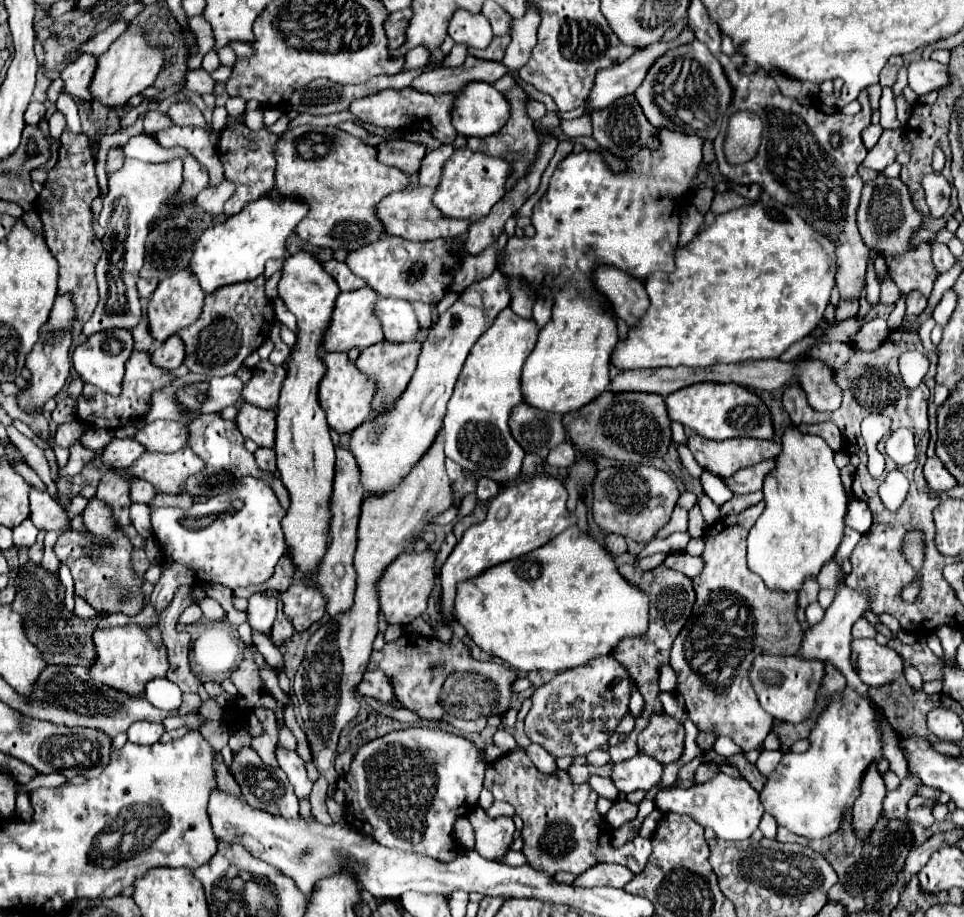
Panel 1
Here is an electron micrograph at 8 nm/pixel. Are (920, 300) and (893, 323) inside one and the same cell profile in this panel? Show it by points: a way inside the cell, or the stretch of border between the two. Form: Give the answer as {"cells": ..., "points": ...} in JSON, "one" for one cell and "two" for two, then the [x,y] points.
{"cells":"two","points":[[906,314],[907,294]]}

